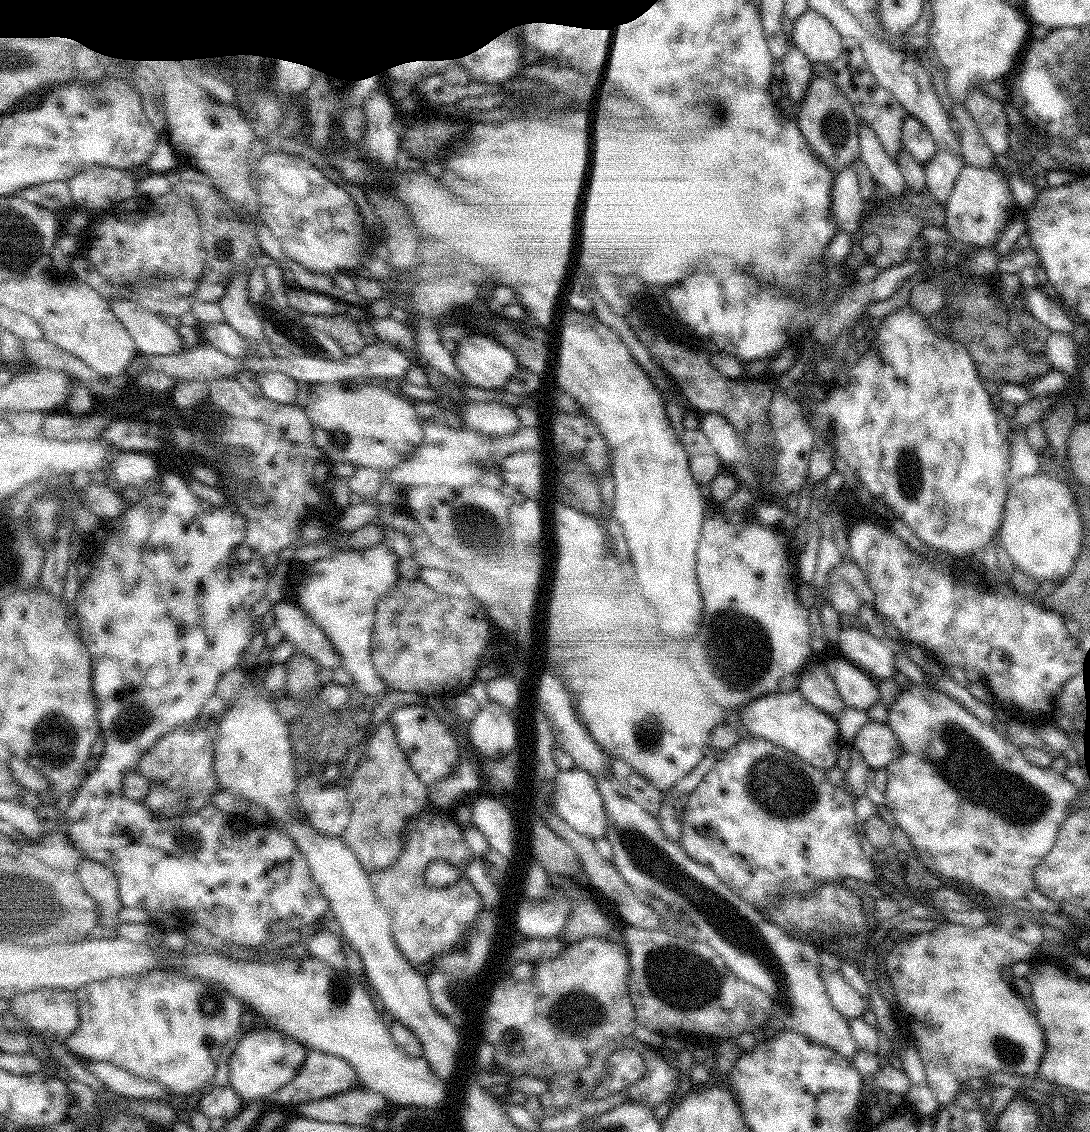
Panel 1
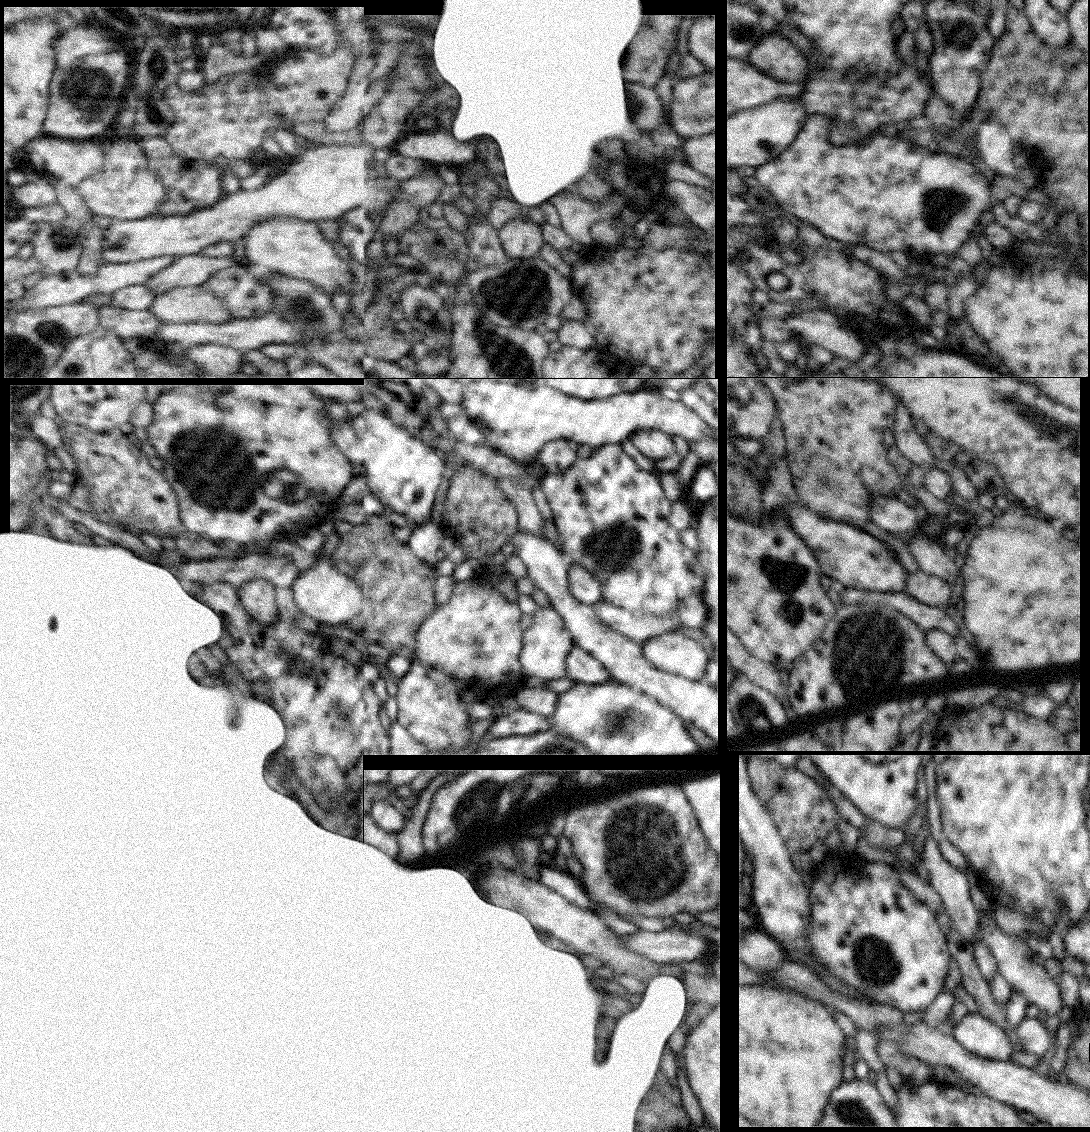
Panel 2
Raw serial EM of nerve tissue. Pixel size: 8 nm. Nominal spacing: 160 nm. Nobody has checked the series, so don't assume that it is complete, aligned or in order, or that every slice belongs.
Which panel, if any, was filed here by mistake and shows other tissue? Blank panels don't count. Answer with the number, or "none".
none

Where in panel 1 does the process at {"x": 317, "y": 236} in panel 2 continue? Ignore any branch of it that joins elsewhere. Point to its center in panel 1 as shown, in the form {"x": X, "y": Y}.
{"x": 155, "y": 337}

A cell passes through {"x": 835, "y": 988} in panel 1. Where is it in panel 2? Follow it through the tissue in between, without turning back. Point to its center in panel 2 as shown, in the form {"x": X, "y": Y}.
{"x": 890, "y": 794}

